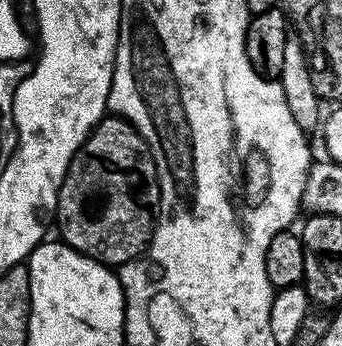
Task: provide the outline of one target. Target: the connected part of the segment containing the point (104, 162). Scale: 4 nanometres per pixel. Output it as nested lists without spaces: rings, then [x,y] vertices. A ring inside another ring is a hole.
[[[105,115],[97,121],[90,136],[82,143],[82,147],[72,154],[72,162],[66,171],[64,181],[60,184],[60,194],[56,196],[56,212],[54,214],[54,225],[60,228],[59,240],[72,249],[77,249],[82,255],[90,259],[100,261],[109,267],[119,267],[128,261],[135,261],[147,250],[148,244],[152,241],[152,231],[156,228],[156,215],[160,204],[160,181],[156,177],[156,163],[152,160],[150,147],[142,139],[142,135],[124,117]]]

